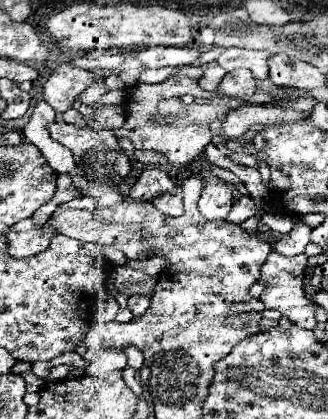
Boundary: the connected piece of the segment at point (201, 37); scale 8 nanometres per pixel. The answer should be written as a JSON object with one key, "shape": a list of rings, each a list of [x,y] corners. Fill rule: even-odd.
{"shape":[[[196,25],[191,26],[191,42],[185,44],[187,48],[193,48],[199,52],[199,56],[195,59],[200,59],[207,49],[214,47],[215,29],[203,27],[196,30]]]}

